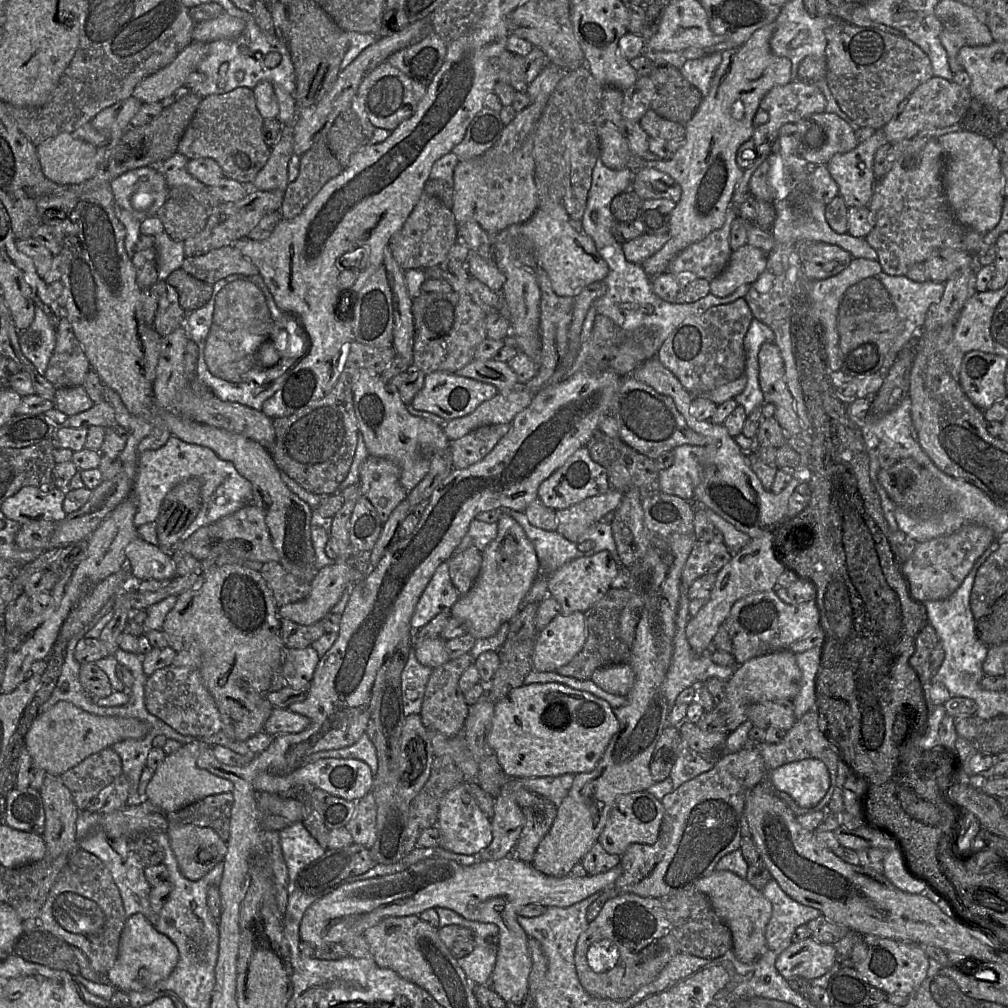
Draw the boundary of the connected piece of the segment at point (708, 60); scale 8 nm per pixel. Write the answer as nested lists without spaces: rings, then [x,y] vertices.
[[[721,53],[706,55],[700,59],[687,60],[681,67],[682,76],[702,94],[702,100],[709,93],[712,77],[722,61]]]

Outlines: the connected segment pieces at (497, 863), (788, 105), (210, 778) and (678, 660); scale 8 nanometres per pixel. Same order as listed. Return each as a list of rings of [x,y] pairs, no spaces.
[[[507,856],[499,860],[477,861],[469,866],[463,866],[445,858],[429,857],[398,873],[340,885],[309,906],[302,917],[299,933],[301,941],[308,942],[314,948],[319,948],[330,943],[342,943],[346,938],[356,935],[363,935],[366,929],[386,917],[418,916],[425,910],[437,907],[452,910],[467,920],[493,923],[498,927],[499,934],[496,962],[489,985],[507,1004],[520,1005],[528,993],[531,957],[528,950],[529,937],[517,922],[518,911],[531,903],[545,907],[571,906],[596,892],[603,892],[614,887],[620,874],[621,867],[617,865],[607,872],[596,875],[551,877],[537,871],[531,863],[523,862],[514,856]]]
[[[800,79],[791,80],[785,85],[775,86],[766,93],[761,99],[754,117],[754,132],[751,138],[758,149],[759,157],[752,168],[745,170],[745,175],[738,187],[738,194],[749,194],[747,186],[751,174],[763,161],[767,160],[773,151],[777,151],[775,150],[775,141],[781,126],[787,123],[797,123],[813,114],[825,112],[825,107],[826,99],[820,89],[814,83]]]
[[[198,740],[186,743],[176,752],[166,755],[161,765],[153,772],[149,781],[145,799],[165,813],[178,811],[190,804],[211,795],[232,793],[233,784],[198,767],[197,758],[201,745],[207,745]]]
[[[681,582],[680,601],[676,618],[676,632],[674,636],[674,652],[665,681],[662,685],[664,697],[671,708],[675,704],[678,694],[685,688],[704,683],[709,678],[718,678],[722,681],[728,681],[733,675],[736,667],[721,666],[711,660],[711,653],[708,648],[701,654],[696,655],[687,642],[685,627],[690,619],[688,587]]]

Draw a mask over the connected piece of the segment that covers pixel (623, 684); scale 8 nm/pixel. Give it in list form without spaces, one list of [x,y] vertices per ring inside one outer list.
[[[628,663],[598,668],[590,678],[602,690],[623,697],[631,690],[634,679],[634,672]]]

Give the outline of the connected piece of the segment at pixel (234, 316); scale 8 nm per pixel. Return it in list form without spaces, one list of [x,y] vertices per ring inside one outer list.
[[[233,274],[213,284],[213,288],[213,295],[209,302],[201,308],[191,313],[188,313],[185,320],[185,327],[189,335],[189,339],[193,340],[199,348],[196,376],[199,378],[199,380],[204,382],[211,389],[211,391],[221,400],[240,403],[255,410],[262,411],[263,404],[272,396],[274,396],[274,394],[281,388],[282,384],[287,379],[287,372],[289,372],[293,368],[296,362],[305,353],[305,340],[303,336],[299,336],[298,334],[295,337],[290,336],[290,343],[293,347],[291,347],[289,351],[284,351],[284,355],[281,358],[280,362],[273,367],[263,367],[259,361],[259,349],[261,345],[266,341],[268,335],[272,334],[277,337],[282,329],[285,329],[287,324],[285,315],[288,314],[284,314],[283,311],[281,311],[280,308],[277,306],[272,294],[270,293],[260,274],[252,276]]]

